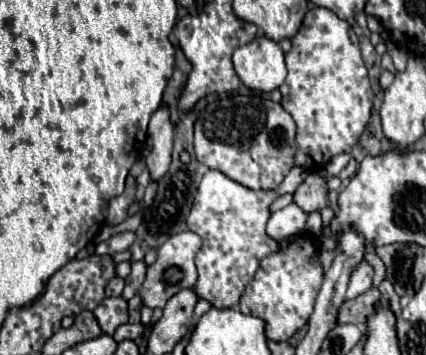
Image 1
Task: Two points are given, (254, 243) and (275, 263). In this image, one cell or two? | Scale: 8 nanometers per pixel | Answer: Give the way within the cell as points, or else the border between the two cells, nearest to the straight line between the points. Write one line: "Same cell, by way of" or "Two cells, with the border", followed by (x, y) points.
Two cells, with the border (238, 308), (240, 298), (246, 286), (252, 282), (253, 277), (256, 275), (260, 262), (266, 256), (279, 252), (285, 243), (299, 239), (300, 235)

